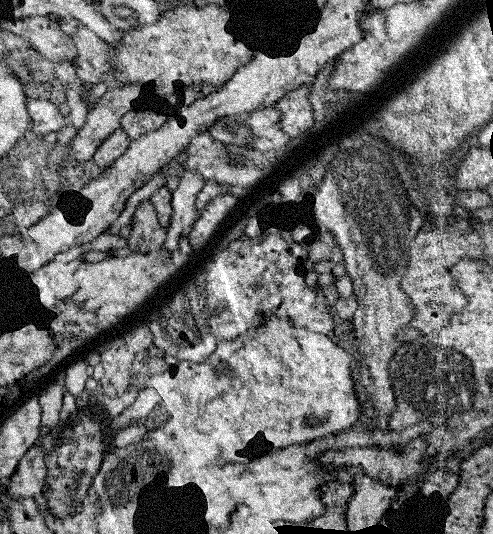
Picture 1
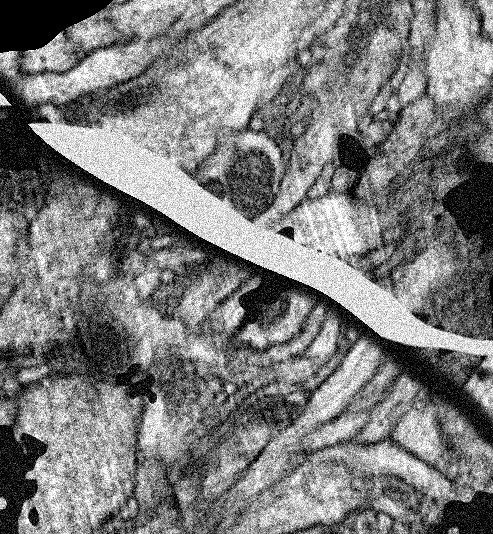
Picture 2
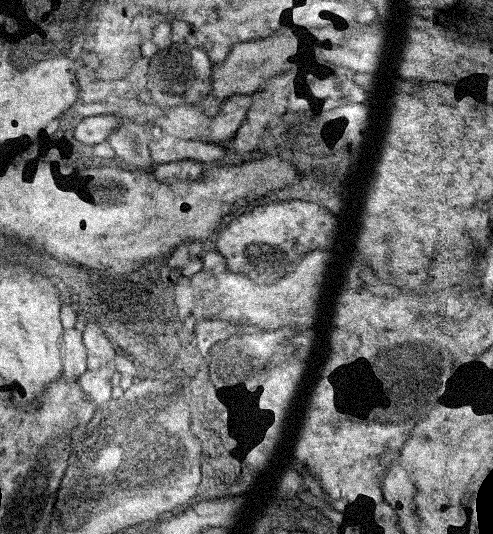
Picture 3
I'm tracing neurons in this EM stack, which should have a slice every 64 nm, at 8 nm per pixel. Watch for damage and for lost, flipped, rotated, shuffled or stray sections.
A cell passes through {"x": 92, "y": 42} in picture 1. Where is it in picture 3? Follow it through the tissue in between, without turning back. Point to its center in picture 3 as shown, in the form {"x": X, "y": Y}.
{"x": 191, "y": 123}

